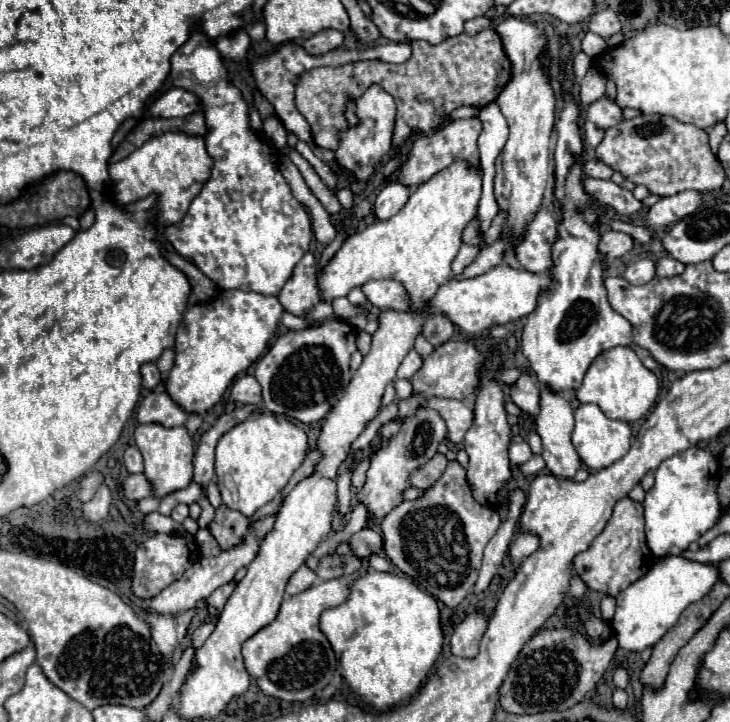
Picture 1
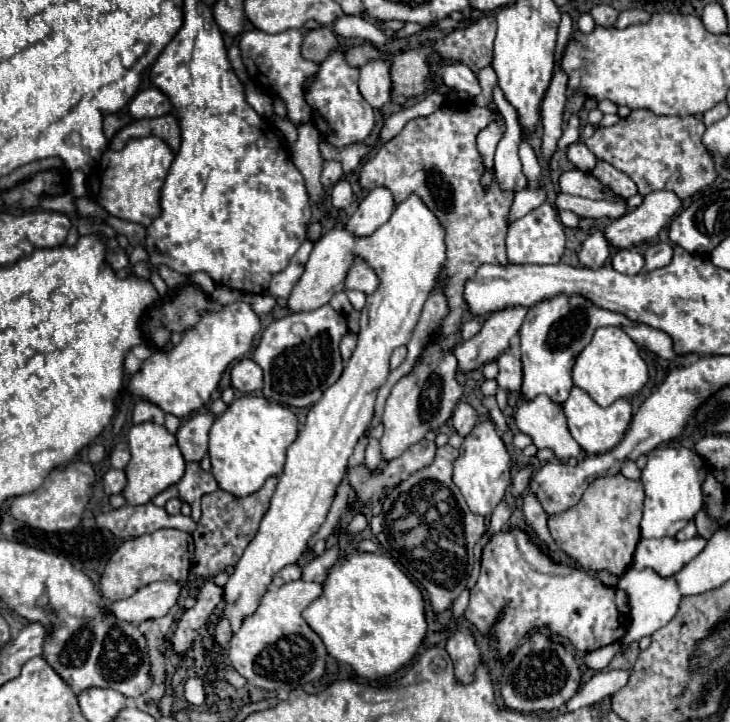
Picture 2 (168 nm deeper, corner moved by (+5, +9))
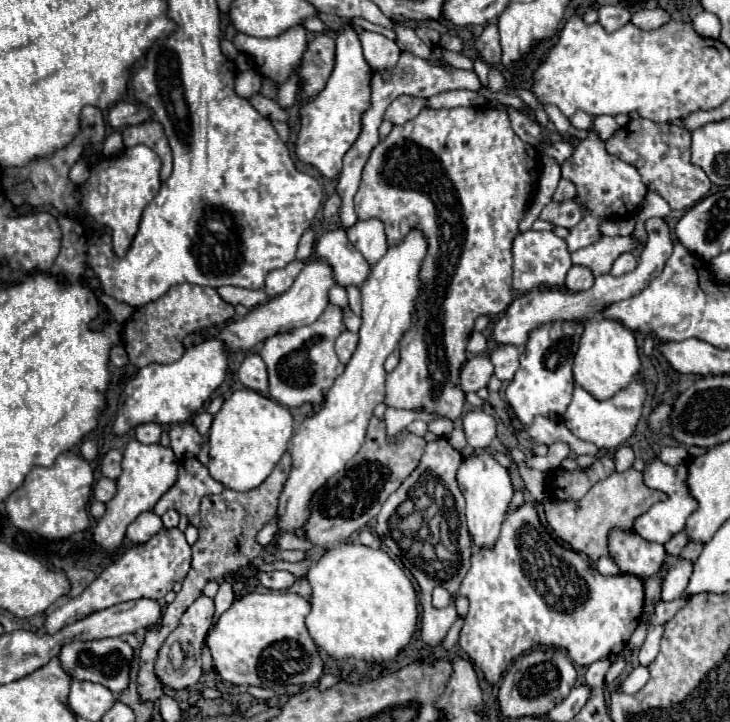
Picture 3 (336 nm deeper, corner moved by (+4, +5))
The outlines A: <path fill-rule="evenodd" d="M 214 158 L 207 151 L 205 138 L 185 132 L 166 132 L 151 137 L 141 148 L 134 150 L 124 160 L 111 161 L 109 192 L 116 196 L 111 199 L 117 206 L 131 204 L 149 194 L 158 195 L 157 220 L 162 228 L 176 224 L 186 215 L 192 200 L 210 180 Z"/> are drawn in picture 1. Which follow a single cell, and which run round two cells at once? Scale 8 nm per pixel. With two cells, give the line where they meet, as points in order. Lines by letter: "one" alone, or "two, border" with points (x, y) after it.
A: one

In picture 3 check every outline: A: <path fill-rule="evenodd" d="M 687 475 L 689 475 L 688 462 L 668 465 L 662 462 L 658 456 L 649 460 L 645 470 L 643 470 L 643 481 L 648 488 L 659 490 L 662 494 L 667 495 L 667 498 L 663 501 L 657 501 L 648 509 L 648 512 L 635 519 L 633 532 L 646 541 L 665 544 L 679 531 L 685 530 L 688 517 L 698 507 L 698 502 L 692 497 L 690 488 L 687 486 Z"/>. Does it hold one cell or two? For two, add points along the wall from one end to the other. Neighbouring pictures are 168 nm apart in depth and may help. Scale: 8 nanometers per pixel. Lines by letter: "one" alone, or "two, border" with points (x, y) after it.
A: one

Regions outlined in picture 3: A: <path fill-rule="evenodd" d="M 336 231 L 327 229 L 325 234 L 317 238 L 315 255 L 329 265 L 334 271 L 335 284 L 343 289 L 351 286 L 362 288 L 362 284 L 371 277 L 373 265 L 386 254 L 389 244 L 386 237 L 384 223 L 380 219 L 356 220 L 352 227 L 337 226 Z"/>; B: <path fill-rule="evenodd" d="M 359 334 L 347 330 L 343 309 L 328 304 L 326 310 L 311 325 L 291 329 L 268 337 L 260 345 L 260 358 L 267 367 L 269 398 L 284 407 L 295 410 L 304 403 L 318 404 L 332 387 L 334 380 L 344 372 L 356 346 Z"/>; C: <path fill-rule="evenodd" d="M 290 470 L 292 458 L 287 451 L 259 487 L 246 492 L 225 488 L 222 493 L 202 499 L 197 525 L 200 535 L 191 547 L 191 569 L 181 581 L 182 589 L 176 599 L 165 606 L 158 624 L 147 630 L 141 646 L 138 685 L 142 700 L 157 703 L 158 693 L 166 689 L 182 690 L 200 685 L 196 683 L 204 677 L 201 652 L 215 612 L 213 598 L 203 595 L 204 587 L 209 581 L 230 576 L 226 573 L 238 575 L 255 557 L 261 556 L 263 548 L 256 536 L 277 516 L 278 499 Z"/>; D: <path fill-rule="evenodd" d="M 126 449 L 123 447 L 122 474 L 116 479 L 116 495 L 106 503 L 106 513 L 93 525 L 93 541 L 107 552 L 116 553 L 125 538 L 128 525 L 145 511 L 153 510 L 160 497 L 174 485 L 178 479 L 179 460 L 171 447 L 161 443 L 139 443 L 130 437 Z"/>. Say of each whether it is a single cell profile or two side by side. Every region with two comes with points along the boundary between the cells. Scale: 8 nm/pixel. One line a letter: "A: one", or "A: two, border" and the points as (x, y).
A: two, border (344, 229), (347, 240), (372, 266)
B: two, border (347, 330), (344, 330), (334, 341), (336, 355), (345, 365)
C: two, border (202, 594), (183, 612), (179, 623), (167, 635), (155, 658), (155, 673), (166, 688)
D: one

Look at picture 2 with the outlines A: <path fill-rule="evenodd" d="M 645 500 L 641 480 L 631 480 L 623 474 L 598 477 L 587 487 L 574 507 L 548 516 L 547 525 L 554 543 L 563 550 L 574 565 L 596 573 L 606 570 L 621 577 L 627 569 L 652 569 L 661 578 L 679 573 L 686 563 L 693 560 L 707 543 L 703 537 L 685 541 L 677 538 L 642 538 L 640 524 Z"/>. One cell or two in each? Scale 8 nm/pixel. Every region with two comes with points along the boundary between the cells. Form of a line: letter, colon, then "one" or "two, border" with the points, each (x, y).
A: two, border (641, 537), (633, 551), (631, 567)

